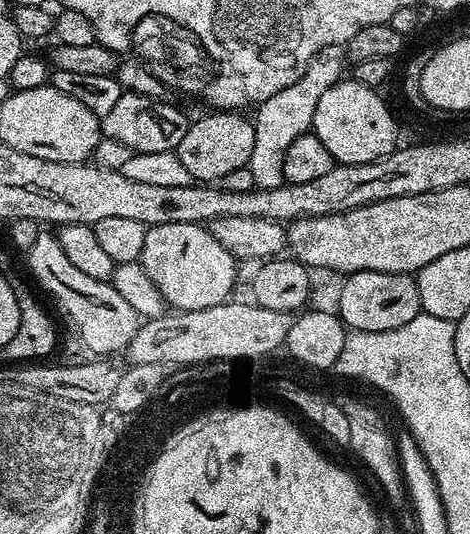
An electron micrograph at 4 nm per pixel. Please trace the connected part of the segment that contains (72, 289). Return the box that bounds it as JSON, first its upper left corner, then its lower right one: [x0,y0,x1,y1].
[27,231,139,355]

